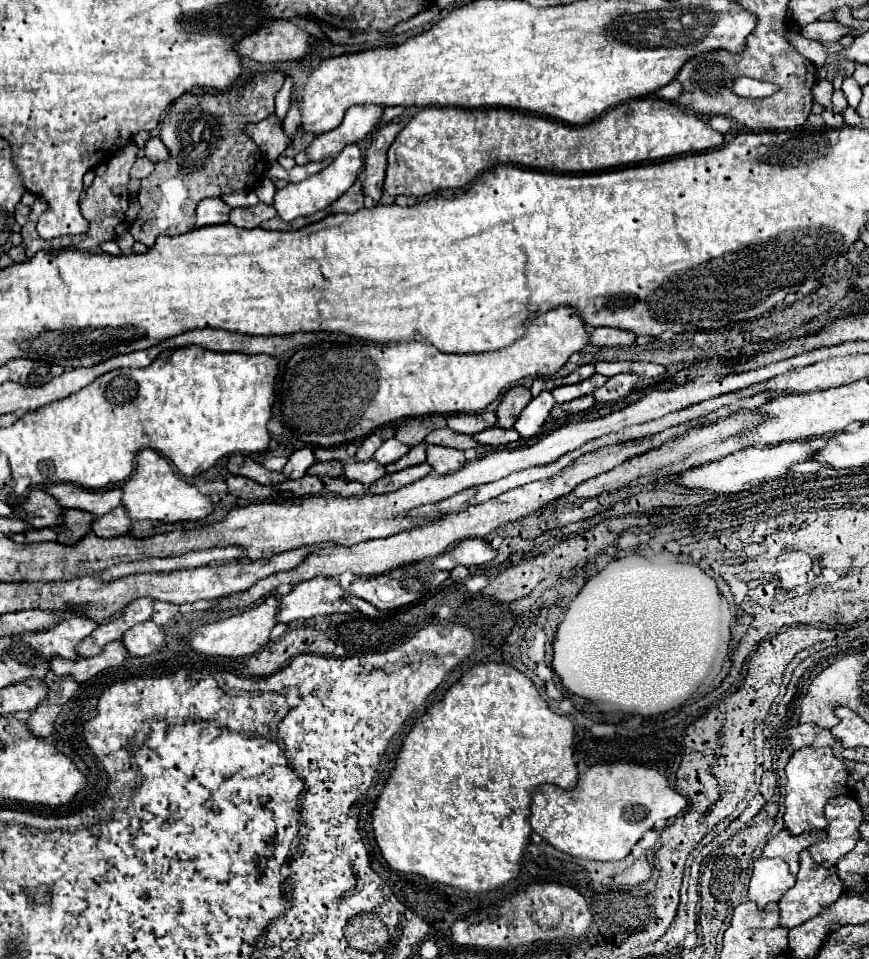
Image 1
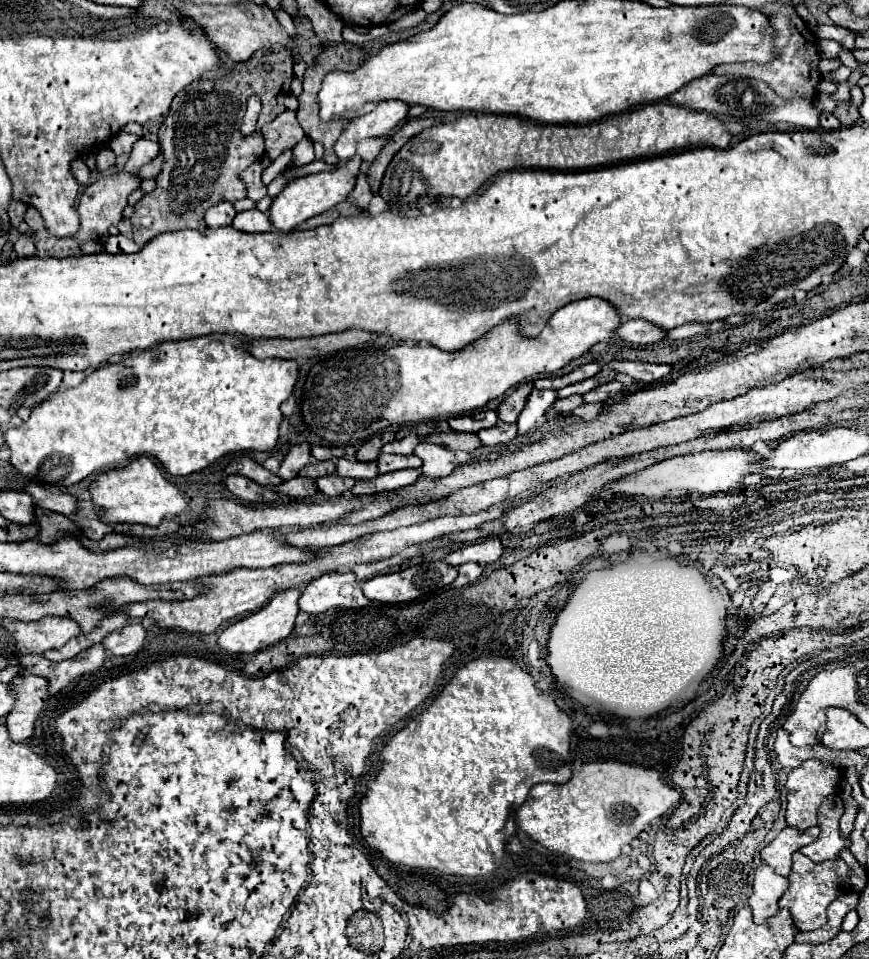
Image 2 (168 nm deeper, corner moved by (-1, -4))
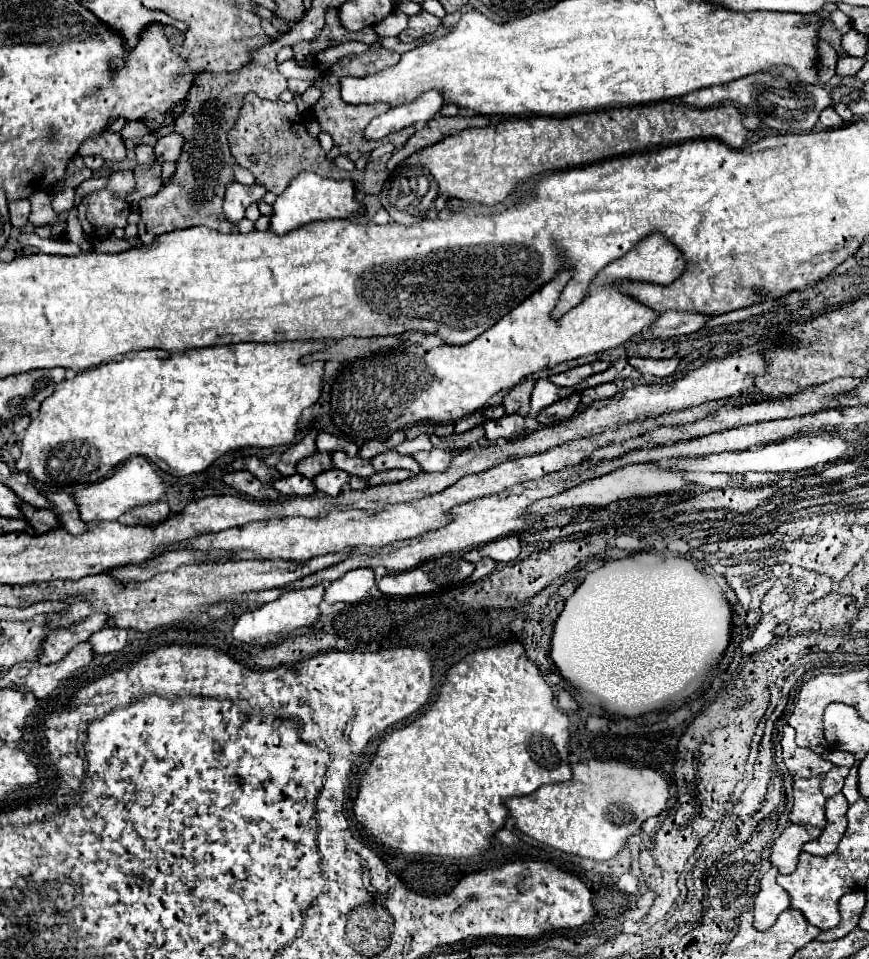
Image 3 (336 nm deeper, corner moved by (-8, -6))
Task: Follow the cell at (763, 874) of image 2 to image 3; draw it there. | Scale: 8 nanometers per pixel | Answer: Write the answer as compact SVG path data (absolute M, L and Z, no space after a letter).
M770 867L760 879L760 891L754 901L754 927L758 931L768 929L776 923L776 917L790 907L788 893L776 883L778 869Z

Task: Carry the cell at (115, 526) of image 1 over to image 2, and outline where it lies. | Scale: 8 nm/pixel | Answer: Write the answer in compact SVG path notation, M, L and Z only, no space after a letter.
M79 501L79 513L73 517L73 521L75 521L75 525L79 525L83 535L93 541L101 541L105 533L113 531L113 527L105 525L99 519L99 509L89 501Z

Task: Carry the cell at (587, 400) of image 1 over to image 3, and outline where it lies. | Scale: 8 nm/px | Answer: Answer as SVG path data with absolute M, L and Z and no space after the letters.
M572 393L570 397L550 405L548 409L544 409L536 419L540 425L550 425L550 423L558 423L558 421L564 421L568 417L574 415L574 411L578 409L580 405L580 393Z

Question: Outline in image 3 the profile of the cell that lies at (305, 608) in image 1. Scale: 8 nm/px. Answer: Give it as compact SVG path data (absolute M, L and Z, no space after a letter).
M354 569L346 573L342 579L332 581L326 587L324 601L328 603L360 603L370 597L380 597L382 593L376 589L374 571L372 569Z

